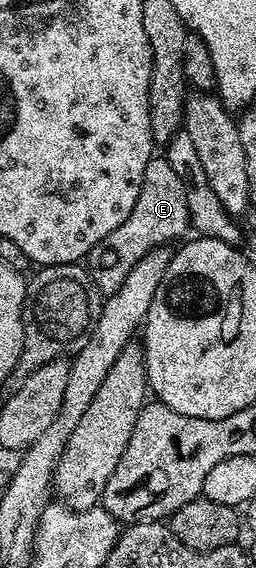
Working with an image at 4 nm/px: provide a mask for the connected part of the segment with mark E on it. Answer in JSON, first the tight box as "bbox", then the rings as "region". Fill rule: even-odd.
{"bbox":[87,156,190,295],"region":[[[155,156],[147,164],[139,200],[135,200],[131,216],[127,216],[127,220],[123,220],[123,224],[119,224],[119,228],[115,228],[111,236],[99,240],[99,244],[91,248],[87,259],[89,274],[101,289],[102,295],[114,294],[119,284],[127,280],[127,272],[131,272],[131,268],[135,268],[139,260],[143,260],[143,256],[147,256],[156,246],[169,246],[184,239],[190,230],[187,192],[183,180],[179,180],[179,172],[171,168],[167,159]]]}

